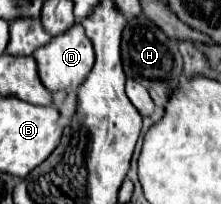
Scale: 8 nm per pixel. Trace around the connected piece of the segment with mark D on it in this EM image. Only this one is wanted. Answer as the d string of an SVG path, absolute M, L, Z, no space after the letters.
M78 23L68 33L60 33L60 37L52 37L48 45L42 45L36 49L34 59L38 63L38 73L48 91L58 91L58 89L76 89L84 77L90 73L94 65L94 53L92 53L92 41L88 41L84 27Z

